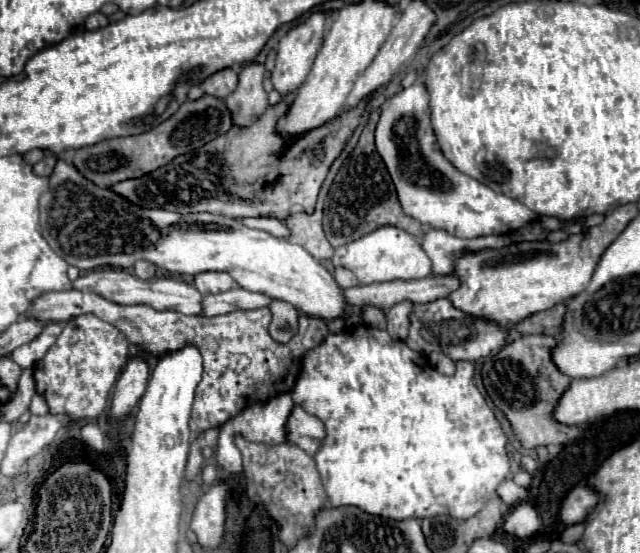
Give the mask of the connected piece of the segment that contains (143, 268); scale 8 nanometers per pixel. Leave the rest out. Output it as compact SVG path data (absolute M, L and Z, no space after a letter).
M139 260L139 262L133 266L133 270L135 270L135 276L139 276L141 280L149 280L149 278L155 276L157 266L151 264L151 262L147 262L147 260Z

